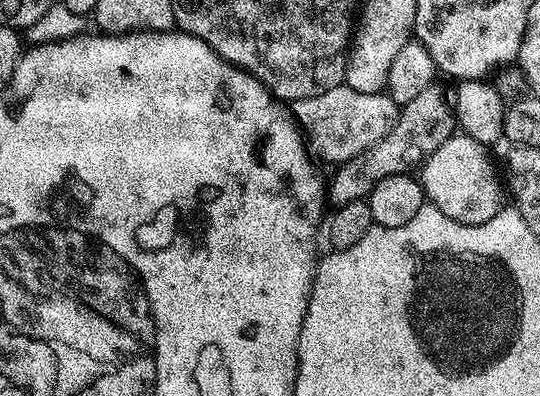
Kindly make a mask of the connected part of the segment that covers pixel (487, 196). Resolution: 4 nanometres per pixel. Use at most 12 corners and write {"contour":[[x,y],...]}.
{"contour":[[454,133],[422,165],[427,202],[466,225],[505,206],[487,146]]}

